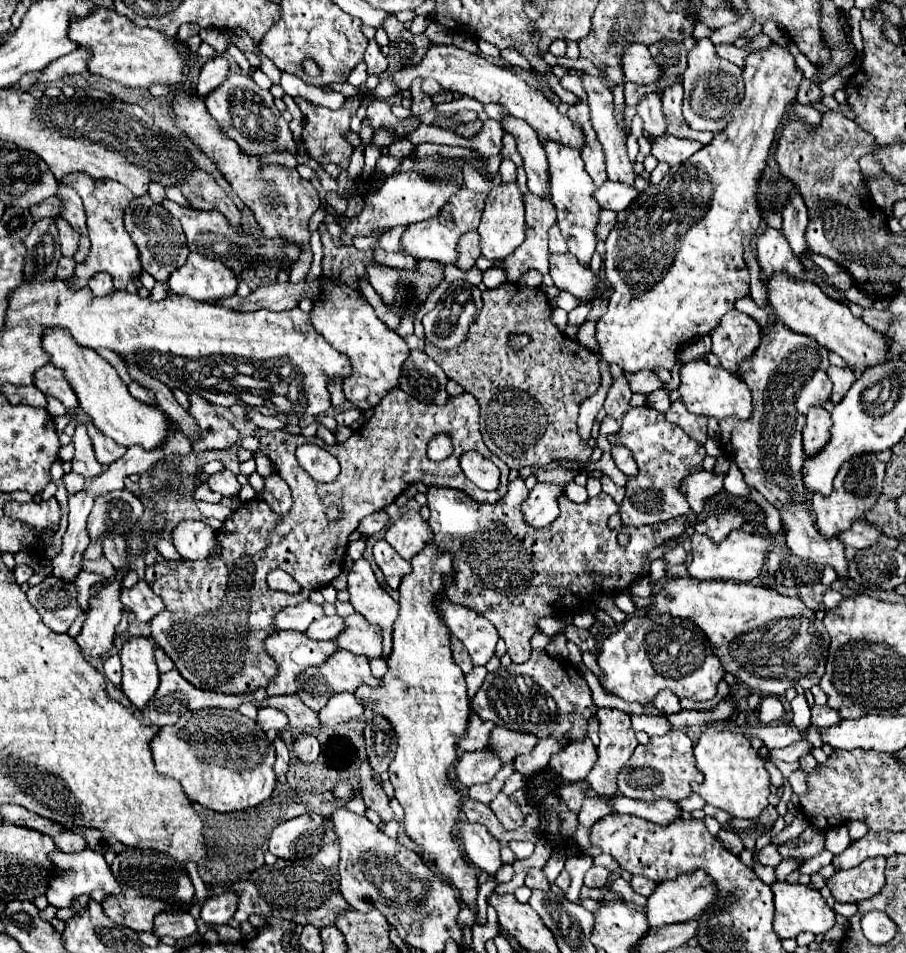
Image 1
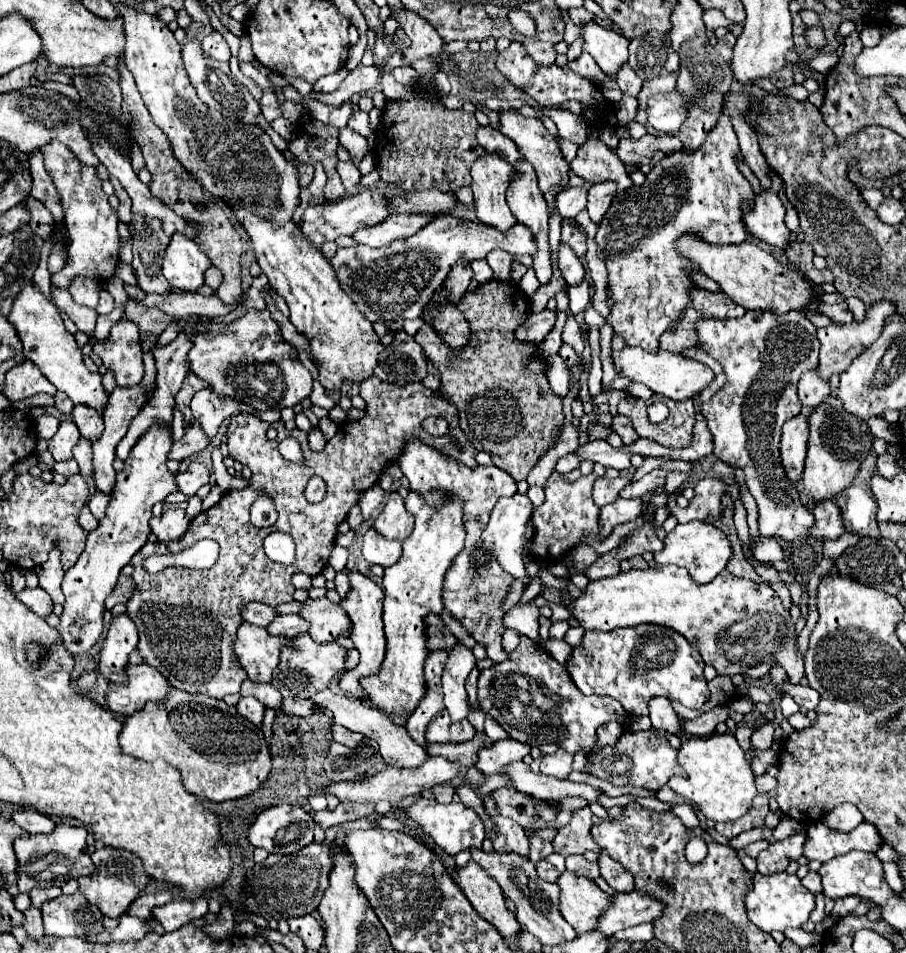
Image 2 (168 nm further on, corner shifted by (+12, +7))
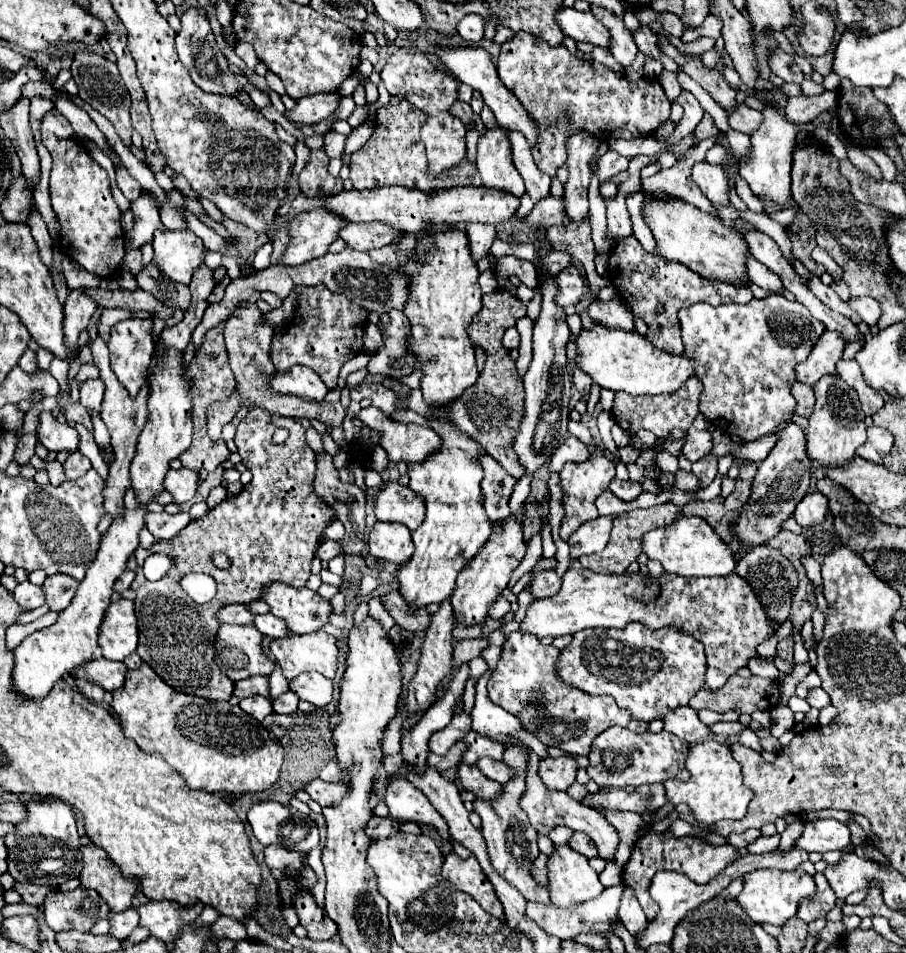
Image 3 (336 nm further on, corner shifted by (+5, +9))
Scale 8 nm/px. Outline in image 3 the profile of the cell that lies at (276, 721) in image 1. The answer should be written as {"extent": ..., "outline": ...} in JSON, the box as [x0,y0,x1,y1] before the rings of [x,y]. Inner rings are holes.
{"extent":[238,696,272,722],"outline":[[[254,696],[254,698],[244,698],[238,704],[246,714],[254,716],[258,722],[262,722],[268,714],[272,714],[272,702],[268,698],[262,696]]]}

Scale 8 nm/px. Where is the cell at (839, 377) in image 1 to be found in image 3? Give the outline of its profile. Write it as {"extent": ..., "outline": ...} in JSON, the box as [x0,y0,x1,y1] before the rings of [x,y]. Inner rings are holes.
{"extent":[790,382,816,418],"outline":[[[794,382],[794,386],[790,388],[790,394],[796,400],[796,408],[794,408],[796,410],[796,416],[808,418],[812,414],[812,410],[814,410],[814,402],[816,402],[816,396],[814,396],[812,386]]]}

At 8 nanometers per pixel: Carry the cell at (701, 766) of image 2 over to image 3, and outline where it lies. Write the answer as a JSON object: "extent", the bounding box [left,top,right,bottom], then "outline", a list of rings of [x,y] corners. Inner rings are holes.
{"extent":[664,740,752,824],"outline":[[[704,740],[700,744],[690,746],[686,768],[692,774],[688,782],[666,780],[664,790],[670,804],[688,804],[692,816],[702,824],[714,824],[718,820],[742,820],[746,816],[746,808],[752,800],[752,790],[742,784],[742,768],[732,758],[730,748],[716,742]]]}

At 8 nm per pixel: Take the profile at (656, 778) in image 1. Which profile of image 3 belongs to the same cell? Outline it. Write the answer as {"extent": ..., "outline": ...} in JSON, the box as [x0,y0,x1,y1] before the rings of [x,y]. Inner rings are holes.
{"extent":[588,726,690,788],"outline":[[[612,726],[610,730],[604,730],[598,738],[594,738],[594,746],[588,754],[588,776],[594,780],[600,788],[602,786],[640,786],[640,784],[654,784],[664,782],[668,778],[688,780],[690,772],[686,770],[686,754],[690,750],[690,744],[682,742],[678,736],[670,732],[654,734],[650,730],[642,734],[634,734],[626,728]]]}

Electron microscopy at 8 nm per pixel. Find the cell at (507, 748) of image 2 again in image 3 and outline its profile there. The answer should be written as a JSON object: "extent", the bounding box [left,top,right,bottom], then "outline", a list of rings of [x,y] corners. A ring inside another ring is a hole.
{"extent":[460,732,504,764],"outline":[[[470,732],[470,734],[466,734],[466,738],[460,738],[460,742],[466,746],[466,754],[462,756],[462,760],[466,764],[474,764],[482,756],[502,760],[502,752],[504,752],[502,744],[486,738],[486,736],[478,736],[476,732]]]}

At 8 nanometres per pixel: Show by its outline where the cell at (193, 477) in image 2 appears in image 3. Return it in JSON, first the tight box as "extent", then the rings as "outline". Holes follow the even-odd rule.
{"extent":[164,468,198,504],"outline":[[[186,468],[170,470],[164,478],[164,490],[172,494],[176,504],[184,504],[192,500],[196,494],[196,488],[198,488],[196,480],[198,480],[198,474],[194,470],[186,470]]]}

